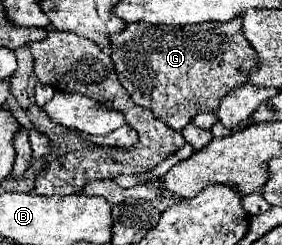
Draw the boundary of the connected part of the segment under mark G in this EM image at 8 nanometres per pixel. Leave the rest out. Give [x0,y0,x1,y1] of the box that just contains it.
[111,18,257,132]

